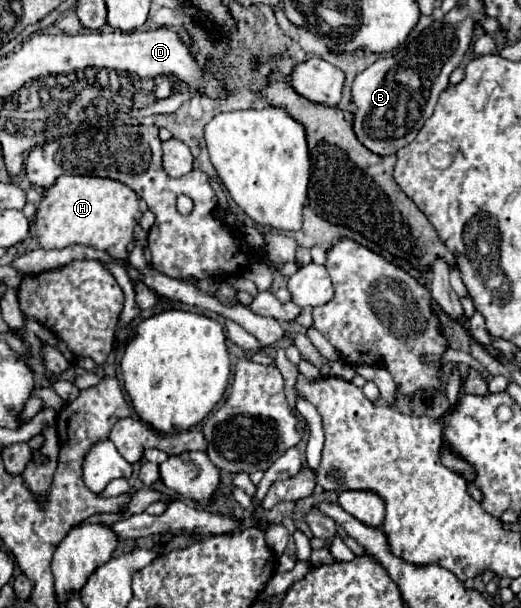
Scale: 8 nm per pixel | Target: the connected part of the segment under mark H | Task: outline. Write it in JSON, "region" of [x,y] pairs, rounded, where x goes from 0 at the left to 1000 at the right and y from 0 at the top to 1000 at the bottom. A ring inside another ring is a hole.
{"region":[[[113,289],[113,296],[86,313],[83,329],[71,339],[67,378],[79,408],[90,411],[163,401],[205,411],[221,424],[244,424],[244,401],[255,395],[255,375],[267,362],[267,326],[244,303],[190,289]]]}

